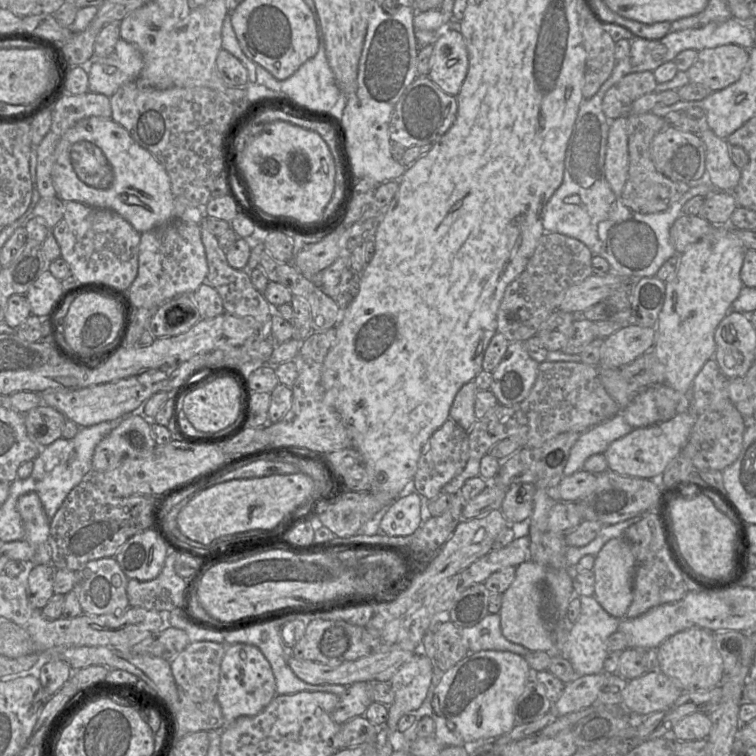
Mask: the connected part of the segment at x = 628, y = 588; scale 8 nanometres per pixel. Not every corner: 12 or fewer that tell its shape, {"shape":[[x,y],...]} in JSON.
{"shape":[[624,536],[595,556],[594,597],[623,619],[633,599],[635,555]]}

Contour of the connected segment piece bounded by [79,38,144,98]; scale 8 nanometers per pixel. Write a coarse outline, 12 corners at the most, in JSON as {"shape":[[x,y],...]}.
{"shape":[[120,38],[109,56],[79,66],[88,91],[110,98],[138,78],[144,61]]}

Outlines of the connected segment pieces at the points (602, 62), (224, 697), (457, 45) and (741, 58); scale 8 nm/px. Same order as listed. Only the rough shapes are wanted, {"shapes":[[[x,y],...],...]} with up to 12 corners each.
{"shapes":[[[586,7],[580,26],[586,65],[583,98],[593,97],[616,64],[607,23]],[[222,643],[216,700],[226,724],[275,698],[256,646]],[[458,29],[433,44],[428,77],[457,96],[468,72]],[[703,49],[690,82],[719,91],[739,80],[749,50]]]}

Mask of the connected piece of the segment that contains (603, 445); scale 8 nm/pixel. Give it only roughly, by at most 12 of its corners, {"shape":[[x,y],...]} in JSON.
{"shape":[[622,412],[581,433],[563,476],[631,432]]}

